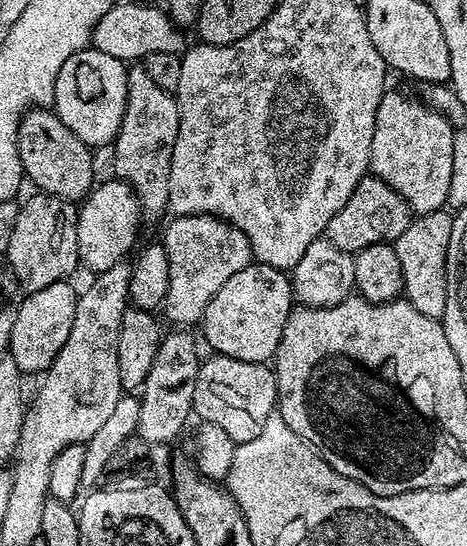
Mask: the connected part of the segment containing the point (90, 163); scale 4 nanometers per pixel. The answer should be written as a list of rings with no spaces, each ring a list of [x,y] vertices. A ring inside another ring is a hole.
[[[32,109],[22,118],[19,129],[19,149],[25,169],[25,178],[34,182],[39,192],[61,199],[81,201],[94,190],[95,152],[57,114],[50,109]]]

